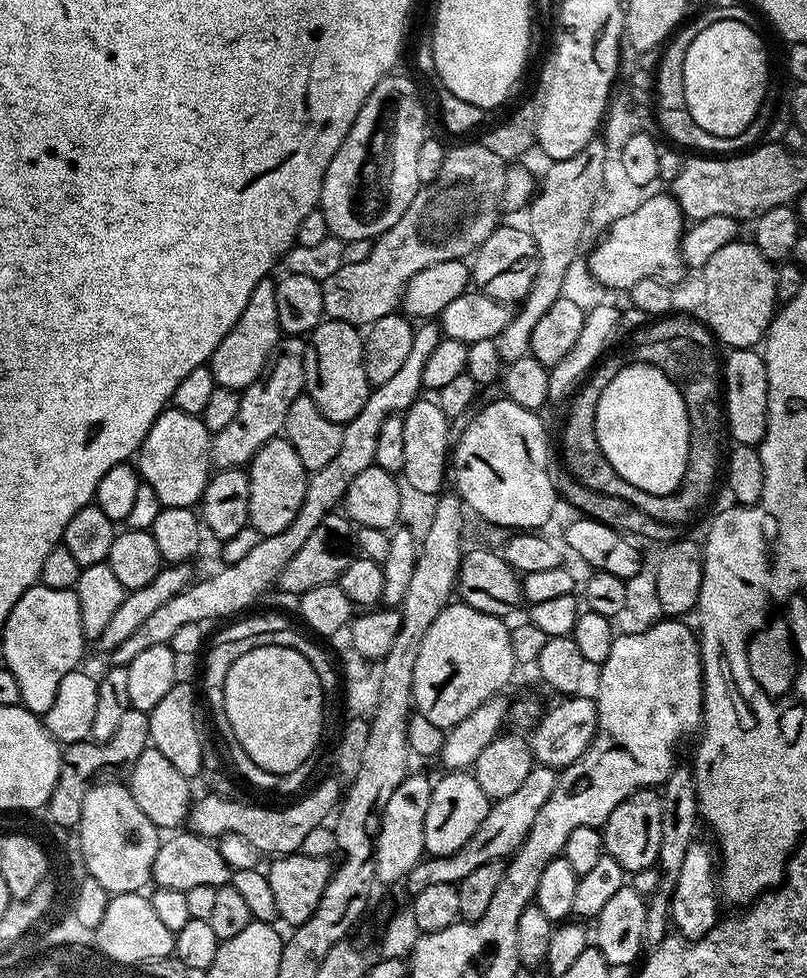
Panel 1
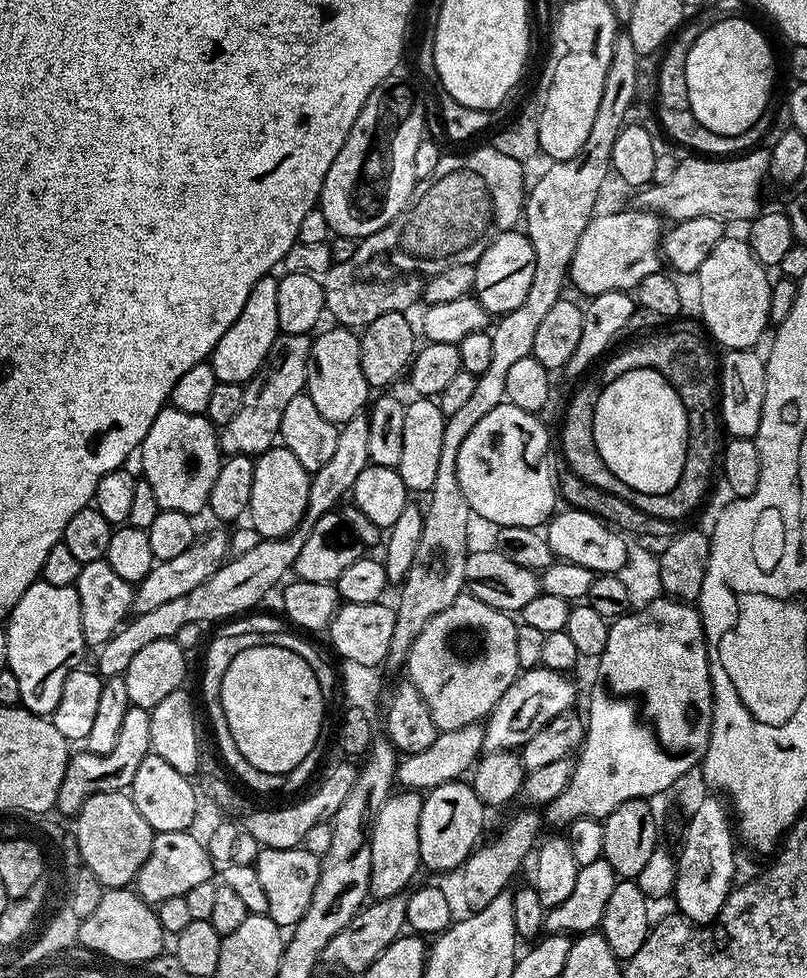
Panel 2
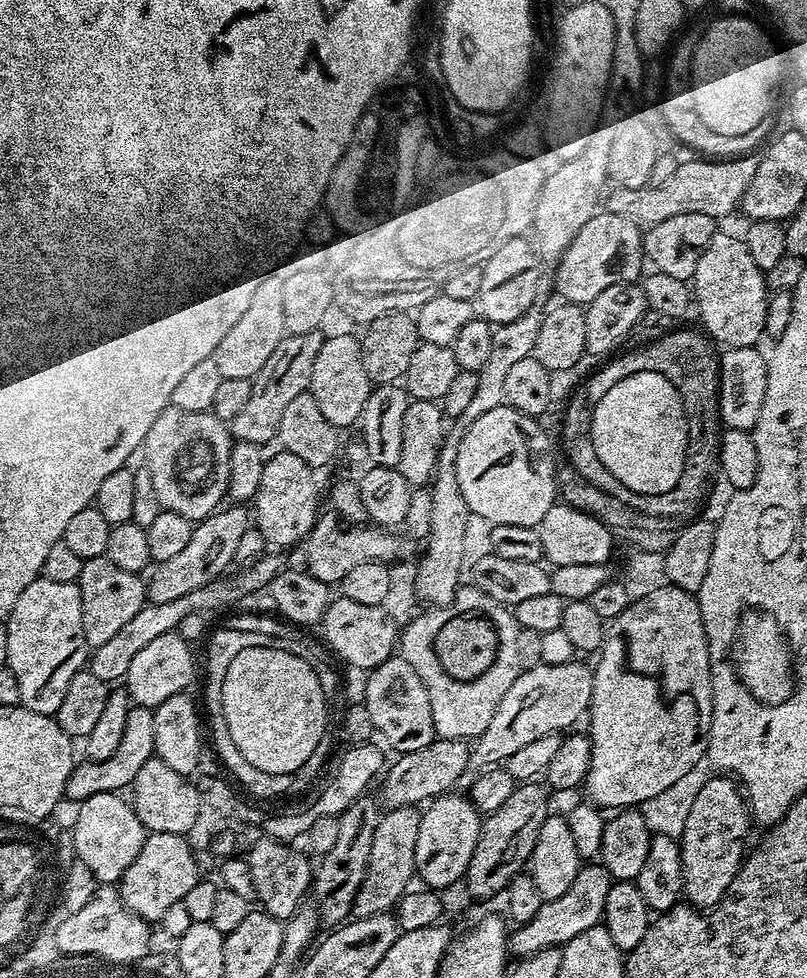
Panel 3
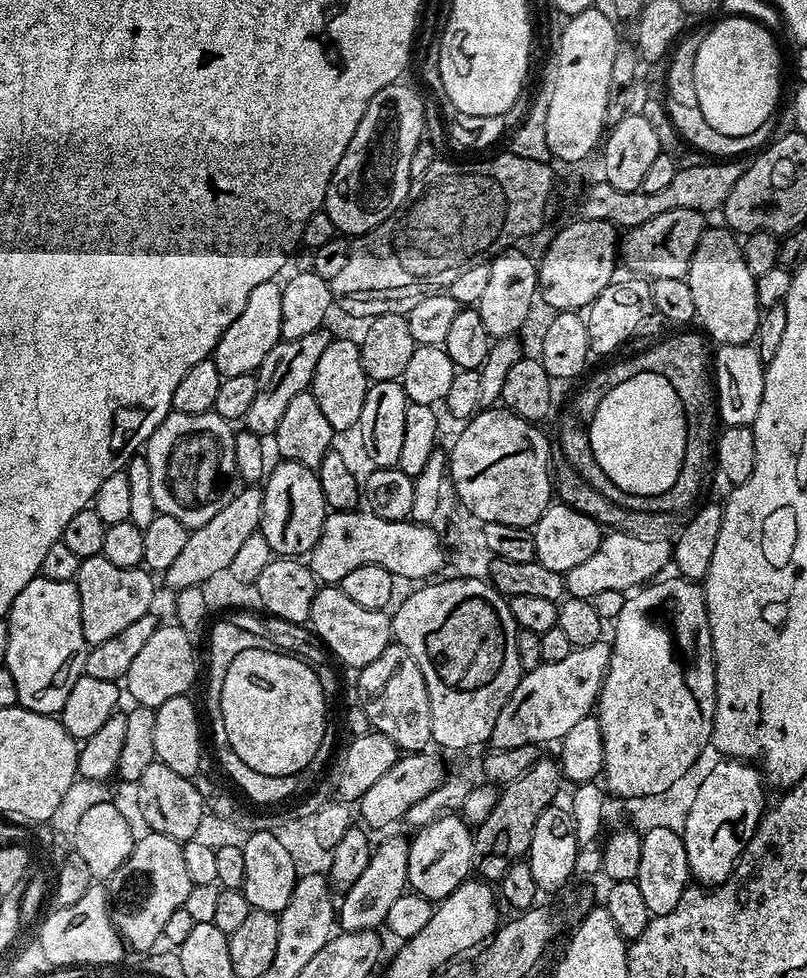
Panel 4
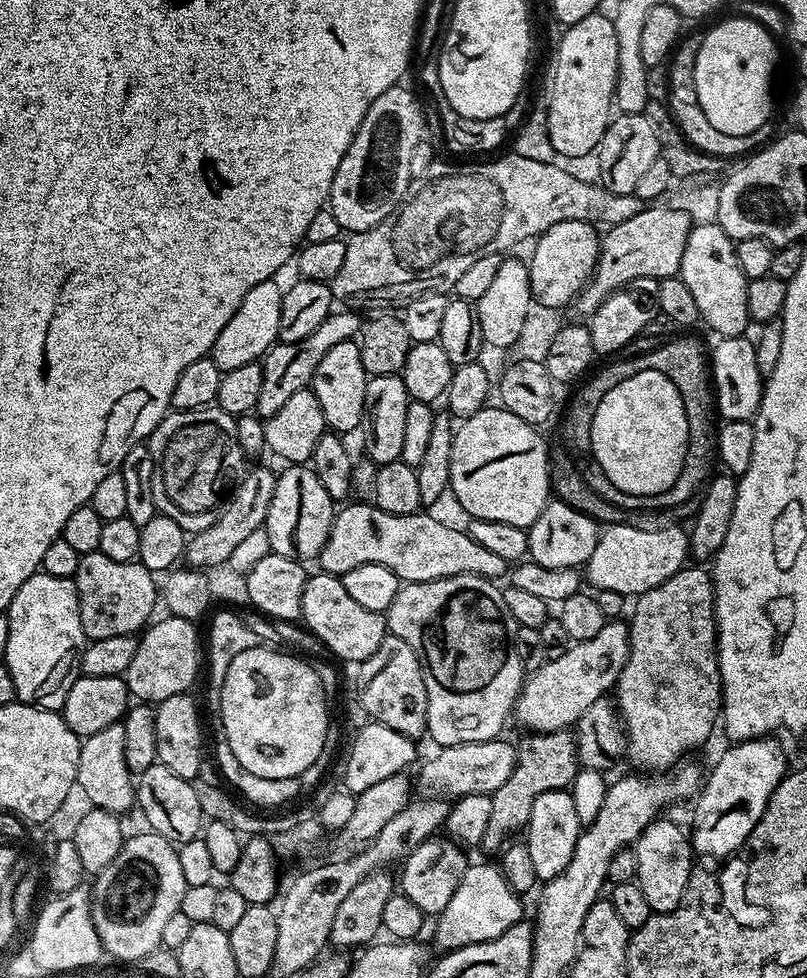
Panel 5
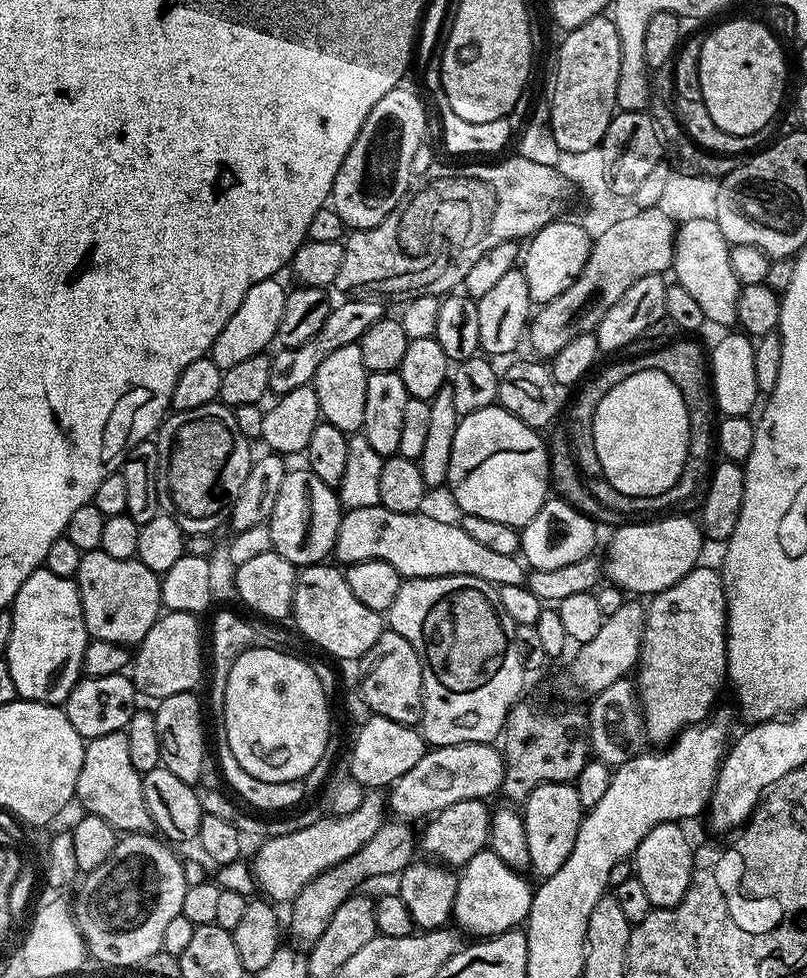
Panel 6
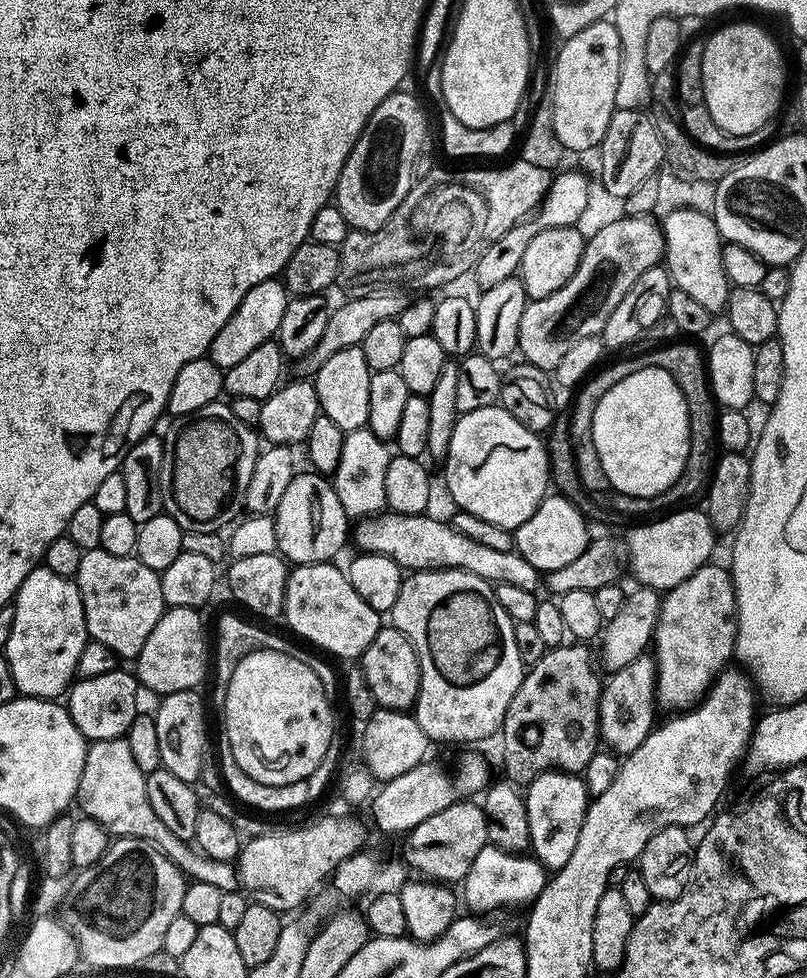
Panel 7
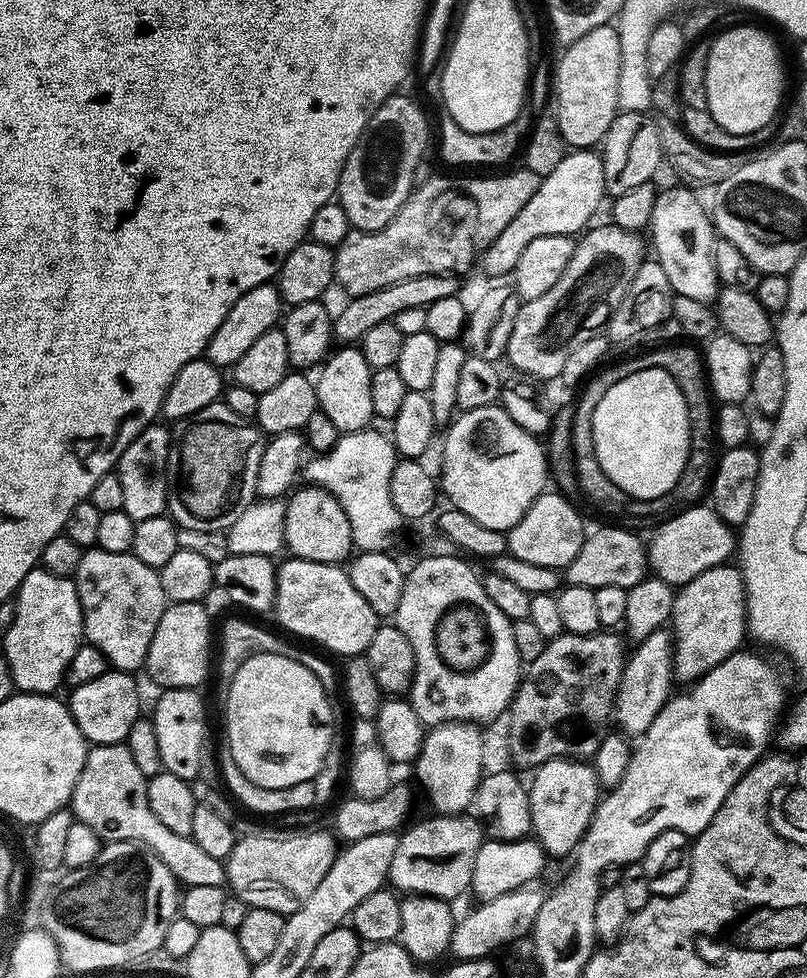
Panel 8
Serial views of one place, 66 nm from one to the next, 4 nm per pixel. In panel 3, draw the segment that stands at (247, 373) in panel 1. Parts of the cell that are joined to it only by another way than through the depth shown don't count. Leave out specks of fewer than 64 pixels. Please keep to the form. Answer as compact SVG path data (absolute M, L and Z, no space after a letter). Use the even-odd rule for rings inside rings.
M265 274L256 281L254 294L250 294L250 306L246 306L242 318L230 326L230 330L218 342L214 359L222 378L246 378L251 380L266 366L266 358L274 354L274 346L286 335L282 322L282 279L276 274Z

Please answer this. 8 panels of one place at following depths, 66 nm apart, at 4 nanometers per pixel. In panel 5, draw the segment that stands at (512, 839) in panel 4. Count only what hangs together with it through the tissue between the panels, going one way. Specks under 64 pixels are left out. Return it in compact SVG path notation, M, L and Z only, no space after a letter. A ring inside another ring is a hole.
M571 731L534 732L524 737L526 737L525 740L522 742L519 741L516 750L514 774L510 774L510 778L506 778L506 782L502 782L502 786L498 786L498 790L491 793L490 822L486 822L486 832L482 834L479 847L481 849L485 848L486 851L493 852L493 854L499 853L515 837L512 835L519 828L521 831L527 825L528 819L530 818L530 810L534 806L534 802L538 802L538 794L559 792L567 789L572 781L576 779L578 771L576 737Z

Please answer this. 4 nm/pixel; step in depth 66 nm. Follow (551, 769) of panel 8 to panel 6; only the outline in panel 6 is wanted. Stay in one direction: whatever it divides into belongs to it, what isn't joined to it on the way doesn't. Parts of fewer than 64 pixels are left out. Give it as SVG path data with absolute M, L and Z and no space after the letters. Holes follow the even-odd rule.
M551 782L540 784L522 804L522 815L526 826L526 843L530 846L531 871L537 872L537 877L543 878L550 874L558 874L562 862L570 858L570 850L574 850L574 838L578 838L578 826L584 819L585 809L578 802L578 790L575 783L553 784Z

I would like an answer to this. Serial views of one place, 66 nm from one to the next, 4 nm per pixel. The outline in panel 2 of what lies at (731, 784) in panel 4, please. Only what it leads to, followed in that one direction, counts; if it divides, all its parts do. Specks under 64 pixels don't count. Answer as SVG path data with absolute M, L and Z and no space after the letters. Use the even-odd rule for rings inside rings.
M708 794L702 806L687 817L684 841L676 856L674 901L681 917L696 926L707 926L724 911L726 898L732 894L736 876L736 844L734 820L723 799Z

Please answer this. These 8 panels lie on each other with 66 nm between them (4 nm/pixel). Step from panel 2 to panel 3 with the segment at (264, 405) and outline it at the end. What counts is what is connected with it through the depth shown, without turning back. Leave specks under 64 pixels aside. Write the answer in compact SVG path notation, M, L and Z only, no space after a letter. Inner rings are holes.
M317 330L310 334L285 335L274 346L274 354L266 358L266 366L253 376L250 399L246 407L239 412L238 418L230 422L230 431L237 441L250 442L259 446L273 443L278 434L278 426L282 423L282 414L293 398L298 394L309 391L310 370L314 366L314 358L318 358L318 350L322 350L326 339L325 333Z

